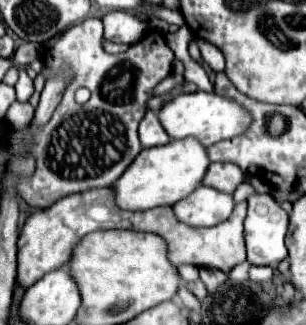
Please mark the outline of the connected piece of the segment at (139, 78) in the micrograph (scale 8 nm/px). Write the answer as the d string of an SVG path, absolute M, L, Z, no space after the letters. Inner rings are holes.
M87 18L65 30L45 52L41 70L45 80L63 74L69 82L53 118L35 138L35 174L17 186L19 196L33 208L49 208L59 198L75 192L113 186L143 150L137 126L145 116L145 104L151 98L153 88L171 74L175 56L167 46L165 36L157 30L147 30L145 38L129 46L123 54L107 54L101 46L101 34L101 20ZM77 88L91 90L91 98L83 106L73 100Z

